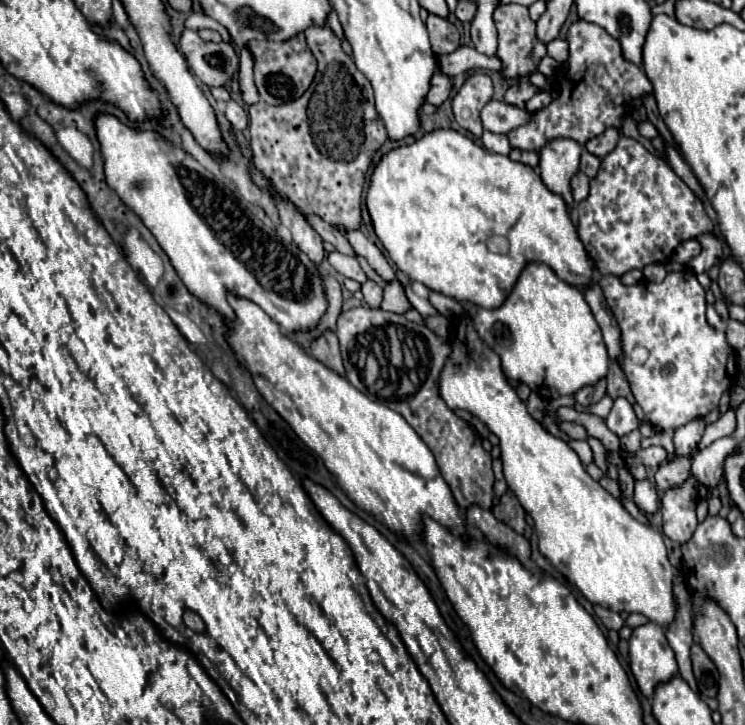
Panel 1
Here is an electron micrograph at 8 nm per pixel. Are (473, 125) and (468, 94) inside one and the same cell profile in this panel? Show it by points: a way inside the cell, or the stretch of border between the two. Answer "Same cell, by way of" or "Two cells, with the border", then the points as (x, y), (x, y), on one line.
Same cell, by way of (474, 116)

